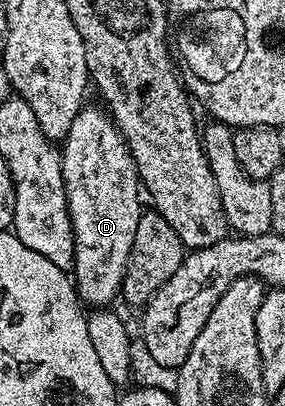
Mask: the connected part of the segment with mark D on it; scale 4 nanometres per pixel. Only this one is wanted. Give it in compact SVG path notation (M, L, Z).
M81 108L74 123L70 123L70 131L62 142L60 159L76 248L70 273L85 306L108 307L121 292L130 247L134 247L134 231L138 231L142 212L142 182L136 174L128 144L111 116L103 108L88 108Z

